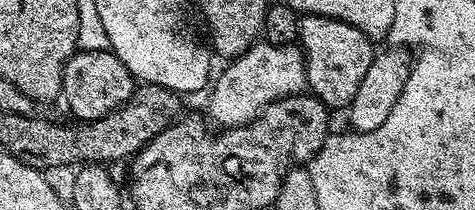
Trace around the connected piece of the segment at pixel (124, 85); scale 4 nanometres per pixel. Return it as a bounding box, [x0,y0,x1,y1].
[61,50,135,122]

